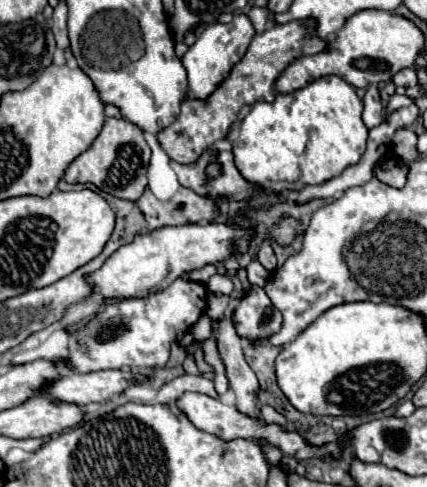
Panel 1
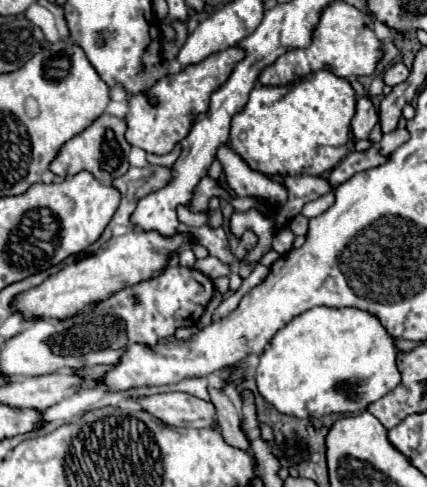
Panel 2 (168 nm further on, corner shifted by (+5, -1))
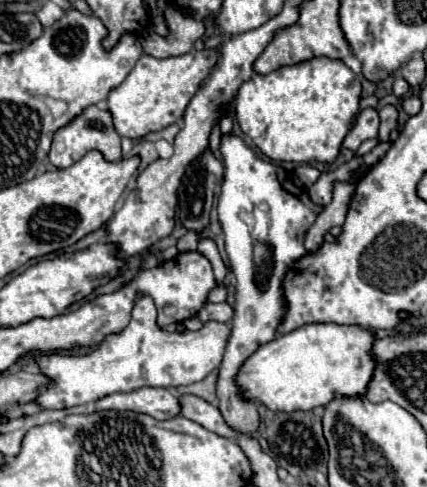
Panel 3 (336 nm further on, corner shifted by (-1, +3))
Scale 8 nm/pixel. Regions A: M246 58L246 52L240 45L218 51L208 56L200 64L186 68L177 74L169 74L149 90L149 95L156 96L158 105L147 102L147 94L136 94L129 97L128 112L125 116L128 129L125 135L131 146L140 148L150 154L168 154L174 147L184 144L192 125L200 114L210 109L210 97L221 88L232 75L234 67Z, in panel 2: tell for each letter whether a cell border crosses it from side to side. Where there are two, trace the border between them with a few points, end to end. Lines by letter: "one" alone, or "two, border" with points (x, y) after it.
A: one

